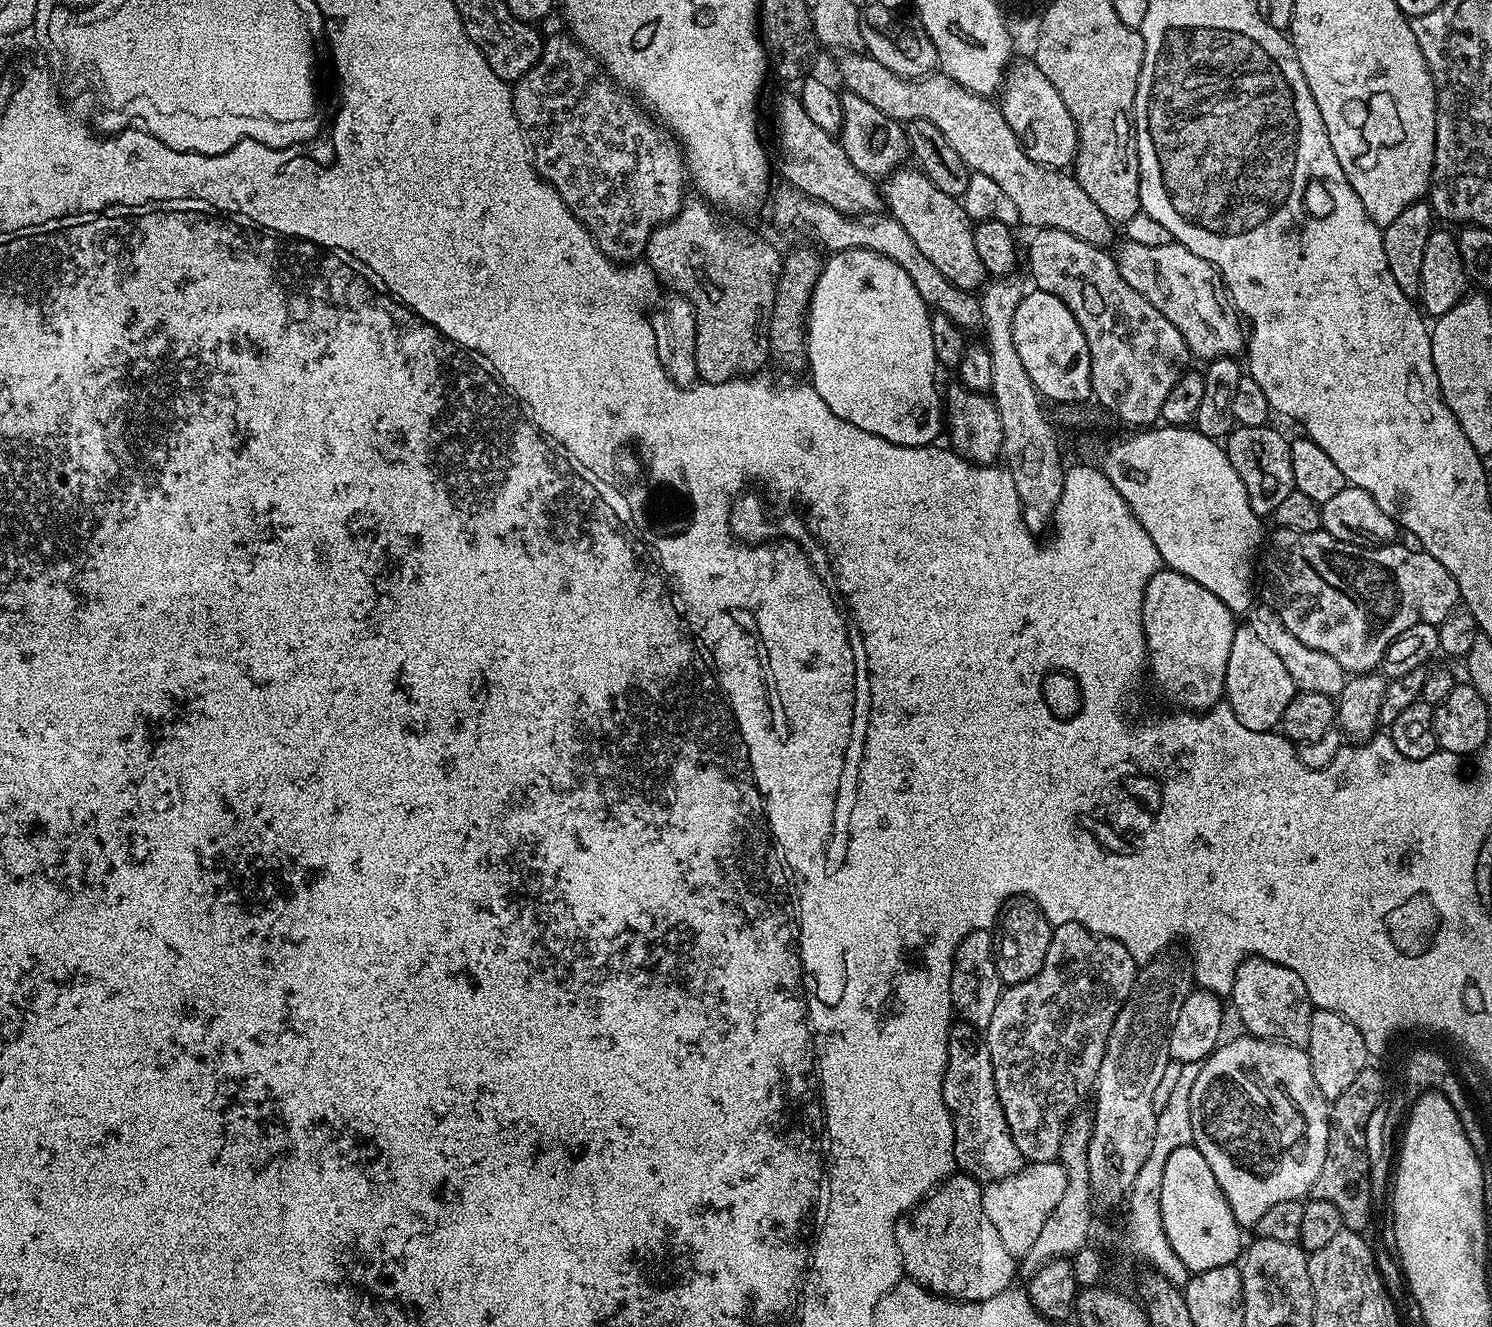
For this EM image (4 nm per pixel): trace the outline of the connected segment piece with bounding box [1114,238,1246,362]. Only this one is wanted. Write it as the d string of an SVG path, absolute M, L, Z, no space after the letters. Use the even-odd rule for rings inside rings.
M1127 238L1121 240L1114 251L1118 274L1122 274L1127 284L1144 295L1154 310L1174 322L1193 357L1201 356L1201 361L1207 362L1236 358L1245 351L1246 328L1218 268L1206 262L1206 258L1190 254L1186 246L1175 242L1143 244Z

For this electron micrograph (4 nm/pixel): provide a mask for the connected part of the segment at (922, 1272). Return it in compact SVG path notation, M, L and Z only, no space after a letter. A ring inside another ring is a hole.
M963 1174L949 1176L919 1207L901 1216L896 1224L896 1241L898 1242L898 1250L904 1263L907 1279L916 1281L917 1284L921 1284L928 1291L935 1292L937 1296L947 1296L950 1300L985 1300L986 1298L994 1298L994 1294L1002 1294L1002 1290L1013 1287L1015 1280L1012 1279L1017 1279L1018 1276L1017 1257L1012 1256L1010 1250L1006 1250L1006 1246L1002 1246L1002 1237L999 1236L998 1230L994 1230L994 1222L990 1222L990 1218L986 1218L986 1210L982 1210L981 1181L974 1180L971 1176Z

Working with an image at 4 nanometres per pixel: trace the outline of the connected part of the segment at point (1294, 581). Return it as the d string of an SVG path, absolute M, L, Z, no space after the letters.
M1277 527L1275 531L1276 533L1269 540L1267 537L1266 551L1263 553L1263 556L1265 555L1264 596L1268 599L1265 600L1267 607L1276 613L1277 618L1282 622L1282 626L1286 626L1286 630L1290 630L1290 634L1294 634L1294 638L1298 638L1298 642L1310 646L1310 650L1322 650L1322 654L1330 654L1330 658L1334 658L1334 662L1338 662L1338 666L1342 666L1345 673L1377 671L1382 658L1386 654L1386 646L1390 646L1390 642L1394 642L1394 638L1398 638L1398 634L1402 634L1402 630L1410 630L1410 626L1418 626L1419 624L1439 626L1451 614L1452 609L1457 606L1460 600L1460 587L1454 582L1450 570L1446 570L1446 566L1442 566L1442 562L1438 562L1438 558L1434 558L1429 552L1417 550L1415 547L1412 547L1413 549L1403 548L1400 542L1379 546L1365 546L1360 542L1351 544L1345 540L1334 538L1329 532L1323 530L1299 532L1298 530Z

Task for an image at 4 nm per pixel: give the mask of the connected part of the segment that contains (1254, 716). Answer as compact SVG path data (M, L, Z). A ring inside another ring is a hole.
M1241 623L1230 646L1230 662L1226 662L1224 683L1226 703L1232 707L1234 714L1238 714L1238 722L1249 730L1259 732L1279 729L1282 714L1286 714L1286 706L1290 706L1297 691L1294 678L1290 678L1290 670L1282 666L1278 654L1274 654L1274 650L1270 650L1258 634L1254 634L1251 623Z

